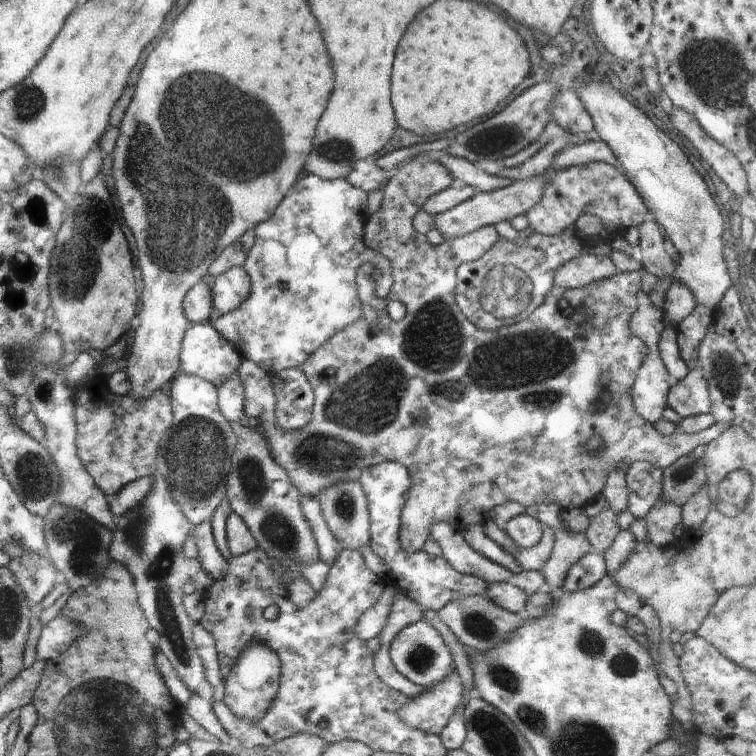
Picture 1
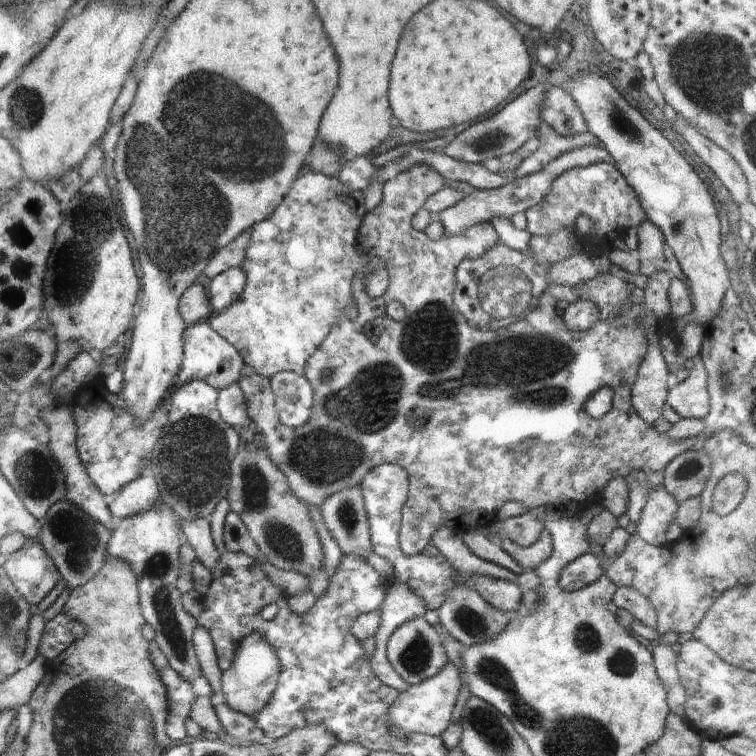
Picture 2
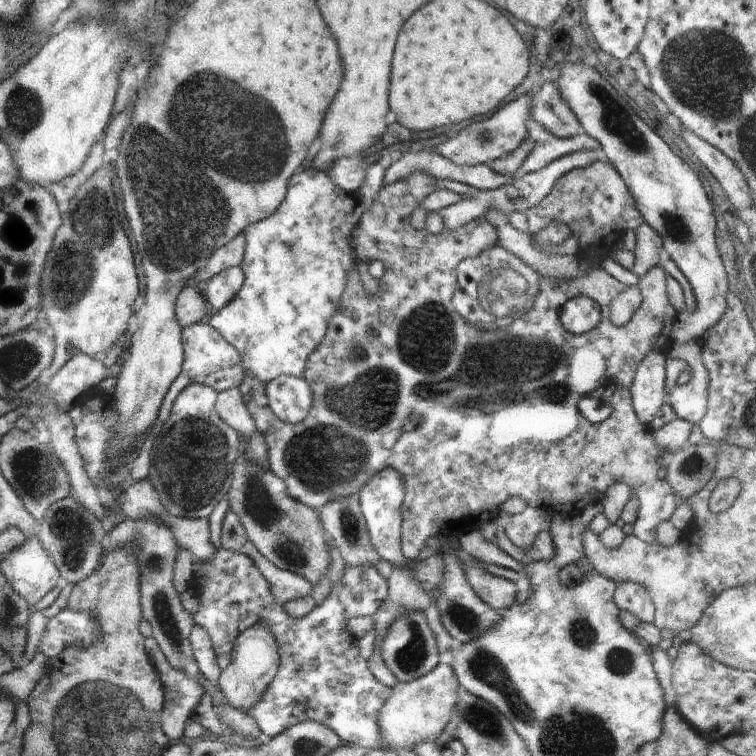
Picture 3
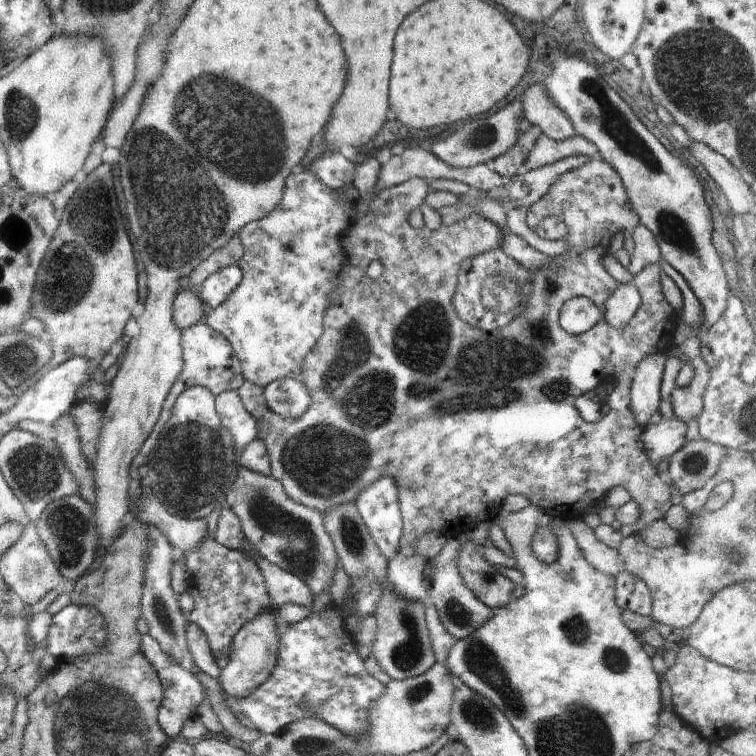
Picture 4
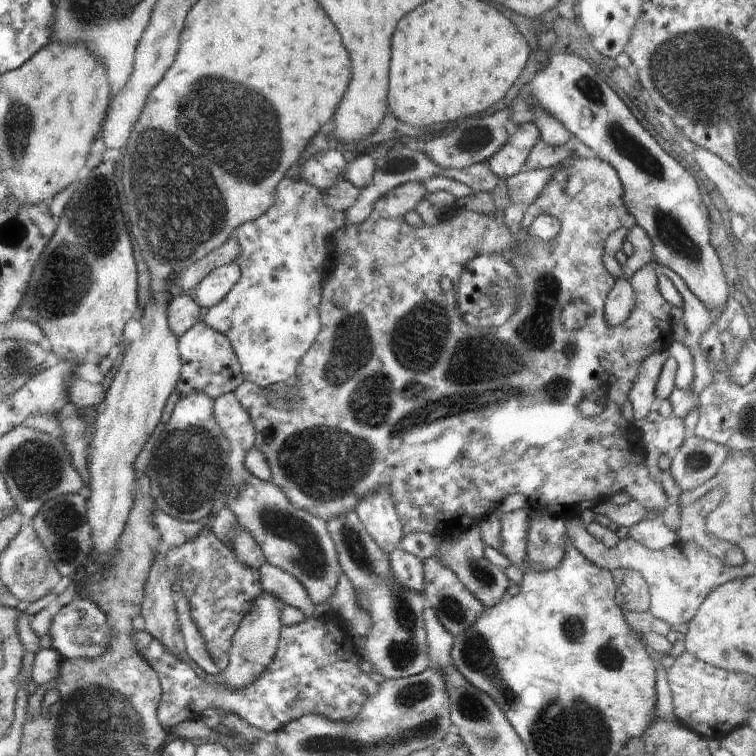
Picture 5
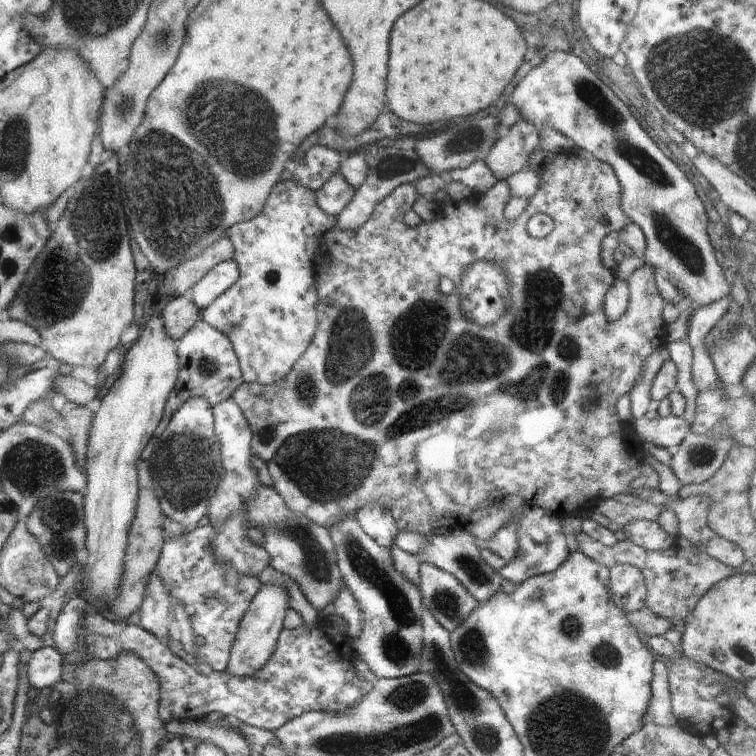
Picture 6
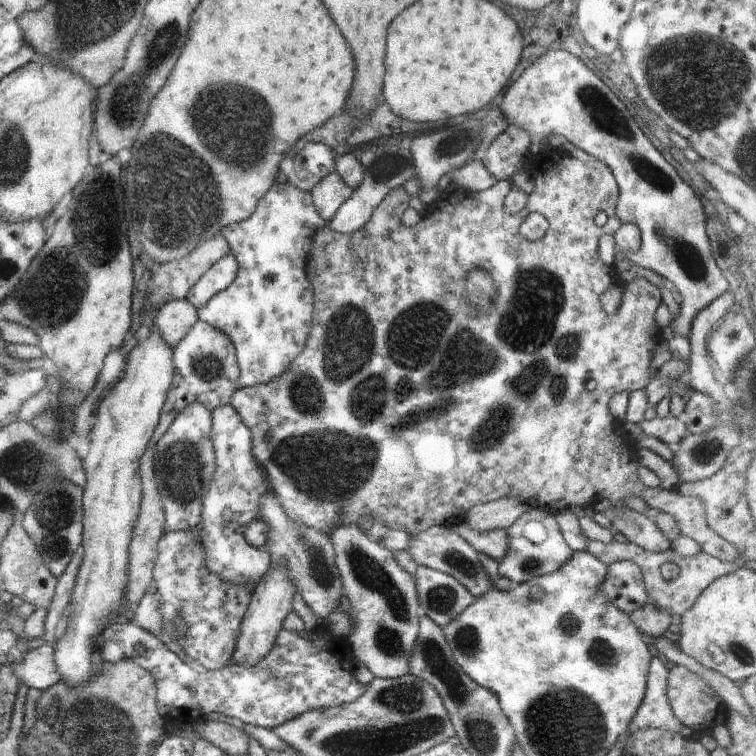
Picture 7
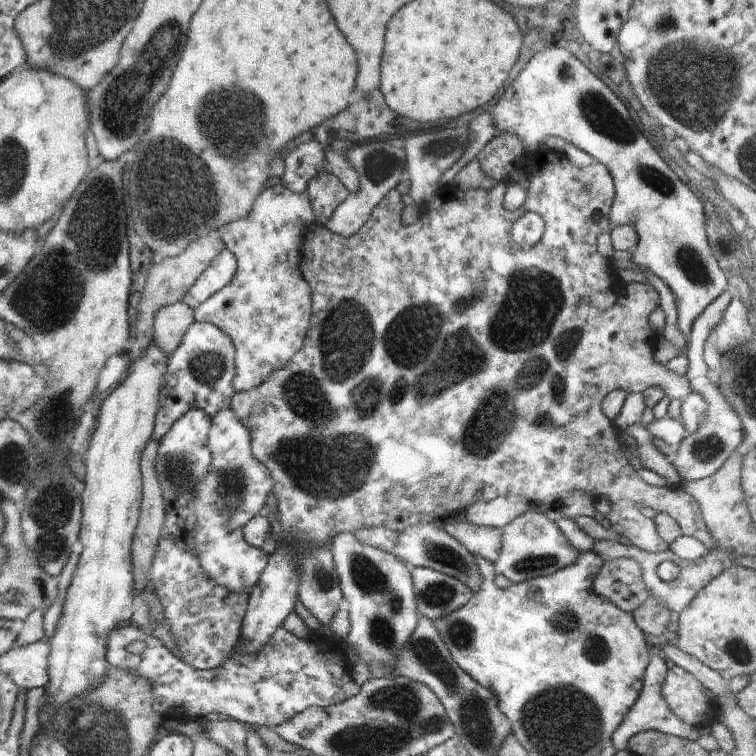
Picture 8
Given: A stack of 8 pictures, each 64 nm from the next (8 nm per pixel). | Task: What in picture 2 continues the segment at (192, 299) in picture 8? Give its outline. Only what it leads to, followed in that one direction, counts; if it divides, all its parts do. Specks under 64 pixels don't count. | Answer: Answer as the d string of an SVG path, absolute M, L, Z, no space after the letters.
M241 267L228 268L206 281L206 290L214 313L219 313L240 300L245 286L246 275Z

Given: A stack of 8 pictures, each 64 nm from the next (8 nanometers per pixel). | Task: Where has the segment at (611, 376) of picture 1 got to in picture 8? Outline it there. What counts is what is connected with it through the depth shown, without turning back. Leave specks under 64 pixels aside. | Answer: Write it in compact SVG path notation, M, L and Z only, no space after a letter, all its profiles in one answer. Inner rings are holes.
M500 133L494 136L484 150L478 154L480 168L486 176L498 177L496 186L492 190L449 190L438 197L437 203L420 207L419 222L404 226L401 213L404 204L401 202L399 191L392 189L376 204L370 218L364 226L357 230L352 236L344 238L340 234L334 234L326 228L325 224L330 217L338 211L338 208L350 199L350 192L342 186L342 182L327 171L320 172L308 182L307 195L309 196L316 222L308 227L305 248L300 256L300 272L304 280L308 282L312 291L312 320L308 327L308 334L304 338L304 346L300 348L284 368L272 372L262 383L246 390L246 392L235 392L231 398L231 410L234 416L248 428L251 436L251 451L270 472L274 483L272 493L277 500L278 518L284 528L292 536L290 542L282 542L282 548L278 548L268 557L268 564L260 575L260 580L249 593L247 609L241 626L242 648L246 654L258 654L270 639L274 632L281 627L284 619L294 611L299 602L298 584L300 584L300 554L304 552L304 540L300 540L300 534L308 540L310 546L328 546L331 548L331 540L344 531L358 530L364 527L384 527L394 532L402 532L406 526L420 526L437 521L445 522L448 518L457 518L459 514L465 514L465 510L476 501L489 501L496 497L517 497L527 500L533 507L541 507L543 504L551 504L555 507L562 498L574 492L582 492L588 496L600 500L626 500L632 504L650 506L657 513L666 513L672 516L684 535L693 536L706 545L708 552L716 548L718 544L708 532L708 528L702 518L700 506L682 485L676 487L648 486L638 471L626 460L626 452L618 437L627 431L616 426L614 422L606 418L602 412L604 398L614 390L625 390L628 393L641 394L652 386L658 386L664 390L668 398L684 402L690 393L690 382L685 375L678 375L668 370L666 365L658 364L654 358L655 339L658 337L656 330L652 328L648 320L651 312L658 307L659 294L652 284L626 283L624 292L620 292L620 304L614 304L608 310L598 310L590 306L588 296L590 292L604 292L611 288L608 270L610 263L597 251L598 236L606 229L612 229L608 212L614 202L616 190L612 176L599 161L594 160L590 165L579 168L570 162L565 155L553 152L546 155L540 162L538 170L534 166L536 176L526 176L529 180L527 197L525 203L516 210L504 208L503 198L509 181L502 176L515 176L518 172L515 163L526 152L524 140L518 136ZM526 212L535 212L542 216L545 228L542 238L536 245L530 248L521 248L511 236L512 224Z

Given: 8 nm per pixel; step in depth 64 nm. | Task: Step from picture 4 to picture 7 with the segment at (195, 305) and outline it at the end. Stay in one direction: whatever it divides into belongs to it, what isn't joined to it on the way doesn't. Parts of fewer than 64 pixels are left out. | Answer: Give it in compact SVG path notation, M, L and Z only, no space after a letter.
M184 298L164 304L158 310L153 326L158 328L164 342L173 348L184 339L198 320L197 309Z

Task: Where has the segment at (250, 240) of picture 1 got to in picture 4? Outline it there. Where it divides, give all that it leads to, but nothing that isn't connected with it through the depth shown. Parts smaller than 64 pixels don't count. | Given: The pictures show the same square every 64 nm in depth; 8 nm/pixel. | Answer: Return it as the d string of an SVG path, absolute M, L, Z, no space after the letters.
M234 235L228 244L212 252L204 262L200 263L198 268L192 270L190 276L187 276L183 282L184 286L191 287L194 284L200 286L203 280L206 280L208 276L212 276L214 272L218 272L221 268L237 265L242 255L243 246L241 240L238 235Z

